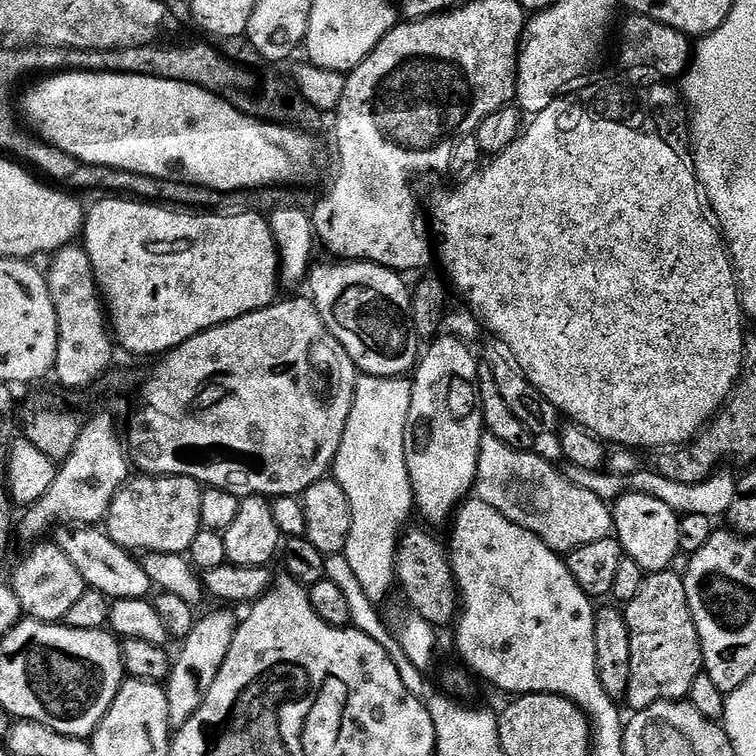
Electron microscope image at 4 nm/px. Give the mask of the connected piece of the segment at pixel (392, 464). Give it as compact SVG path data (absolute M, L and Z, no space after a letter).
M357 375L354 406L331 471L342 490L346 490L352 511L350 538L343 555L354 569L367 598L377 606L383 605L388 591L397 583L396 547L409 523L407 520L412 508L414 512L412 483L404 449L411 401L411 379Z

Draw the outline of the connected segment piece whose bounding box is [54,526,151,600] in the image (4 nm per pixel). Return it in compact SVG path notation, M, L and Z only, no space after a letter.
M64 526L55 533L55 536L55 543L76 566L89 589L96 589L112 600L145 599L149 595L151 581L147 578L141 561L125 548L115 544L103 529L96 526L75 528Z

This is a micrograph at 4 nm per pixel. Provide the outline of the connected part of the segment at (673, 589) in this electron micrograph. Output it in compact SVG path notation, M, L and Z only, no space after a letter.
M676 570L647 573L642 590L638 590L635 598L623 609L623 614L630 630L630 686L626 704L632 707L633 713L638 713L663 700L684 700L690 694L690 686L694 686L694 678L698 678L704 667L704 655L690 602L686 598L683 575Z

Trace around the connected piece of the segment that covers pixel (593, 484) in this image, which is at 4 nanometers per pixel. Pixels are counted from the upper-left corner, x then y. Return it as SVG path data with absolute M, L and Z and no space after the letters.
M565 463L562 470L566 478L570 478L570 482L574 482L576 486L582 486L584 490L590 490L590 494L598 494L598 498L603 500L615 502L631 488L631 491L645 492L648 496L658 498L658 502L666 502L666 506L670 506L670 510L674 510L681 517L694 514L708 515L711 518L727 517L730 506L733 505L738 483L735 475L732 477L728 472L720 471L698 481L697 484L683 484L674 482L674 478L666 478L654 470L648 470L648 472L637 470L632 473L630 480L627 476L613 476L604 470L599 472L582 470L582 466L574 466L569 463Z

